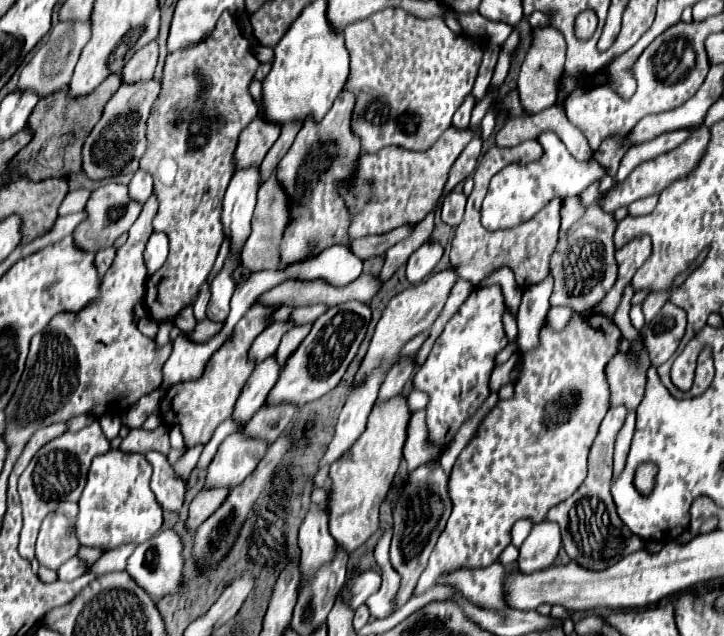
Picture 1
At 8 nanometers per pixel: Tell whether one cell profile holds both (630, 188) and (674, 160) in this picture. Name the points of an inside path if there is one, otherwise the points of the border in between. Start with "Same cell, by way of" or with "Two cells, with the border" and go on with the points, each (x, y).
Same cell, by way of (631, 188)

